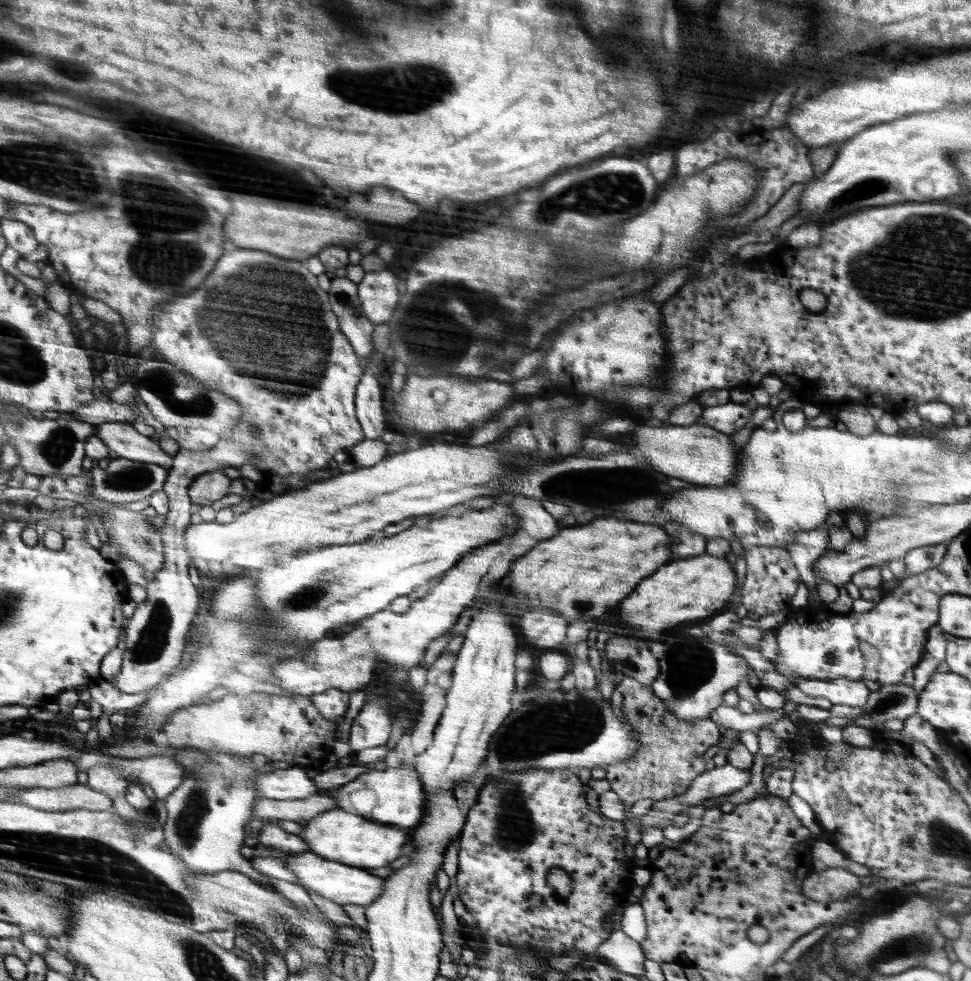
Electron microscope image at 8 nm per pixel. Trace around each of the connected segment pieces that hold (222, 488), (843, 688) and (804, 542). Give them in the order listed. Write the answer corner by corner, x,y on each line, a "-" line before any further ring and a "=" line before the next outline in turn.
224,469
207,472
194,480
190,496
193,498
194,504
212,506
214,502
232,494
232,482
234,481
224,472
=
837,678
833,681
825,680
794,680
794,684
806,696
823,696
832,704
847,704
848,706
862,706
868,700
870,690
862,680
=
822,527
814,530
798,531
796,539
792,539
786,549
792,557
792,561
796,563
800,580
811,590
810,594
813,594
813,590
816,590
819,585
812,568
827,553
827,546
830,546
829,534
827,528

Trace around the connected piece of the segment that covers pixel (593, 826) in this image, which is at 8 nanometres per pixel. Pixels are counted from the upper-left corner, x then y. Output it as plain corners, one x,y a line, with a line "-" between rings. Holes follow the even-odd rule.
532,768
524,772
512,772
506,778
502,778
500,782
485,782
479,790
477,803
470,808
466,816
466,824
462,830
458,840
460,850
458,850
458,871
456,873
458,896
464,903
467,910
467,920
472,926
476,926
481,934
488,934
493,939
495,945
511,946
521,949
525,952
540,953
546,959
560,958
566,954
572,954
574,950
582,950
585,954
595,952
595,950
608,940
608,936
612,934
612,924
610,918
612,914
622,906
627,899
631,900
630,891
634,888
634,880
632,880
632,867
635,863
631,861
624,853
626,844
626,829
622,822
612,820
604,815
596,814
590,810
588,802
586,802
586,794
584,794
584,786
582,782
576,778
576,774
569,769
561,771
550,771
546,768
-
552,868
562,868
568,874
572,889
568,895
561,895
554,890
554,887
548,883
548,874
-
531,894
540,894
542,906
535,907
529,904

